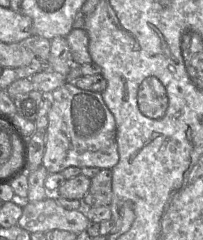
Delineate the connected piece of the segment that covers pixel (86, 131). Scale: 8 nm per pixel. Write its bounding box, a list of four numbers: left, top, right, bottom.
[43,82,119,174]

